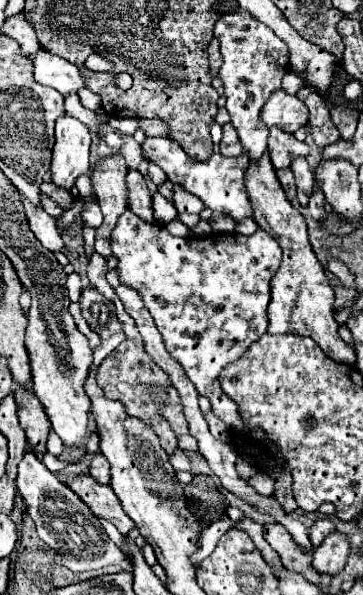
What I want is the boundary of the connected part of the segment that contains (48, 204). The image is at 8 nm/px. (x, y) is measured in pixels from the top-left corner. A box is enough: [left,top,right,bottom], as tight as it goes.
[41,193,63,225]

